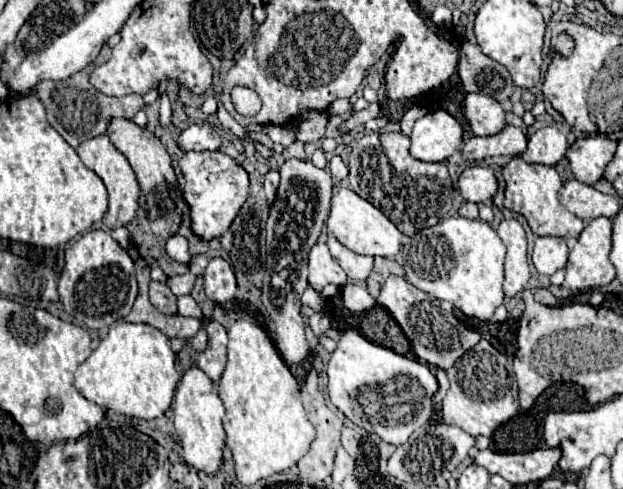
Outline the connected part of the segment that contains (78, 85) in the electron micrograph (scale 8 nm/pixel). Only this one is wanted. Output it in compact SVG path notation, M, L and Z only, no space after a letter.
M106 44L100 52L100 56L90 64L86 66L84 70L72 74L70 78L62 80L62 82L52 82L52 80L42 80L36 84L34 92L36 96L40 98L40 102L44 104L46 108L46 116L48 116L48 122L50 126L72 146L76 148L82 140L86 138L94 138L94 136L100 136L106 132L108 124L112 118L132 118L142 106L144 106L144 100L140 94L130 94L130 96L122 96L122 98L110 98L110 96L104 96L100 92L96 92L96 88L92 88L92 84L88 82L88 76L90 72L104 64L110 56L110 46Z

